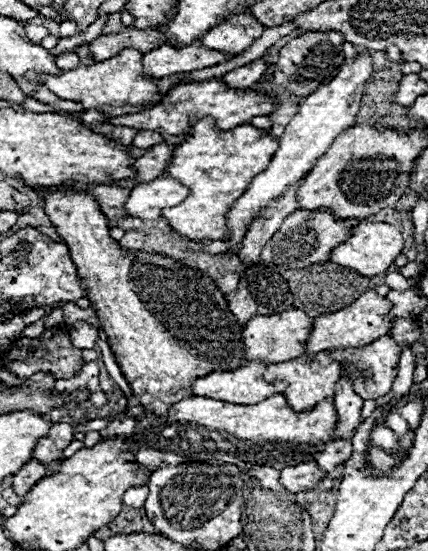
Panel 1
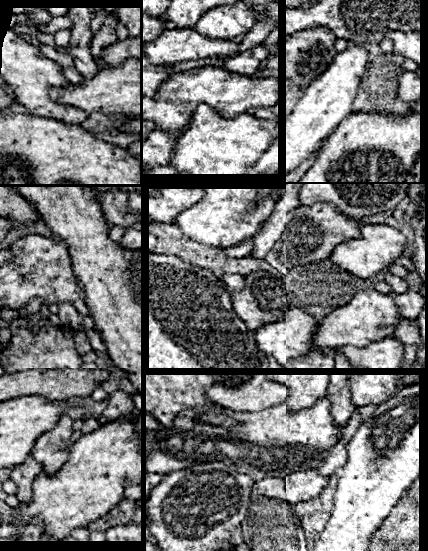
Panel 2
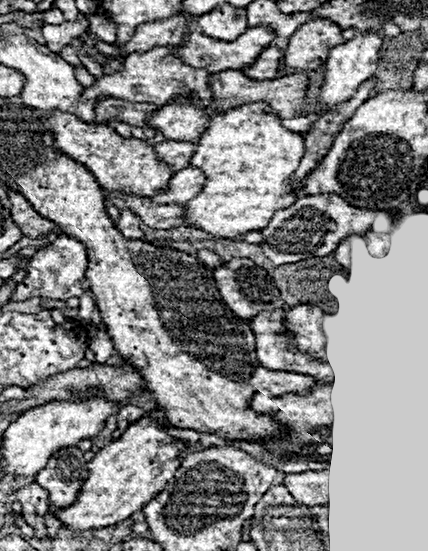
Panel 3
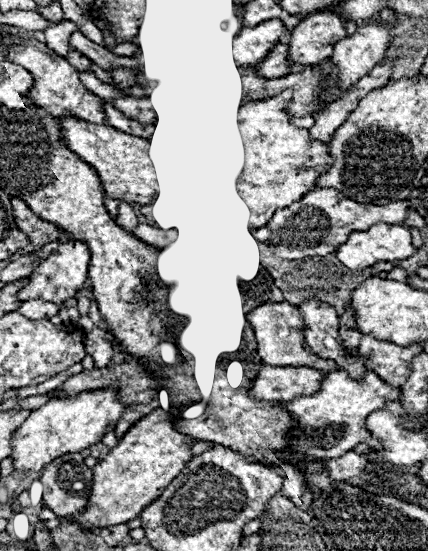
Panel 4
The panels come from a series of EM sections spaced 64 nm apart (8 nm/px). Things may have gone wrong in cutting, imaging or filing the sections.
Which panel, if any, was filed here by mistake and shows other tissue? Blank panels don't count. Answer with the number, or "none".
none

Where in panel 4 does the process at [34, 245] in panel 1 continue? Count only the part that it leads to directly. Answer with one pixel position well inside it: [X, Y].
[65, 271]

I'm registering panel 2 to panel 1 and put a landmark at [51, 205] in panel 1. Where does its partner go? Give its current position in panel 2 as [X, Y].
[49, 208]

